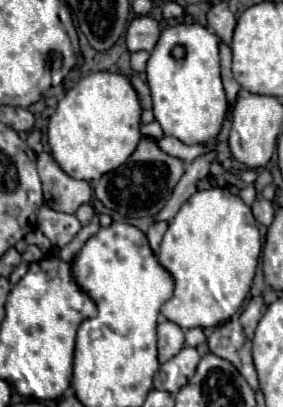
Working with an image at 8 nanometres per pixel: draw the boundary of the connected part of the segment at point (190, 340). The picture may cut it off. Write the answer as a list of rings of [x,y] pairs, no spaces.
[[[191,328],[185,332],[185,346],[199,346],[205,342],[205,334],[201,328]]]

